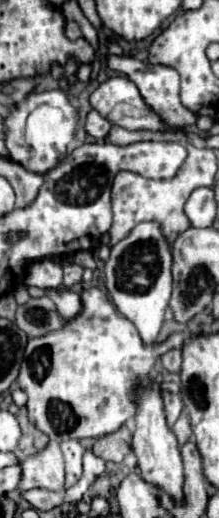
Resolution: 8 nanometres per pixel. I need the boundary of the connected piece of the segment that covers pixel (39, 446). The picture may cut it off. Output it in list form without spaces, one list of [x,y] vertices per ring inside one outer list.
[[[21,407],[19,415],[17,415],[17,421],[21,425],[21,439],[19,439],[19,451],[23,455],[35,455],[35,451],[43,451],[43,447],[47,445],[47,435],[41,433],[29,419],[27,419],[27,409]]]

